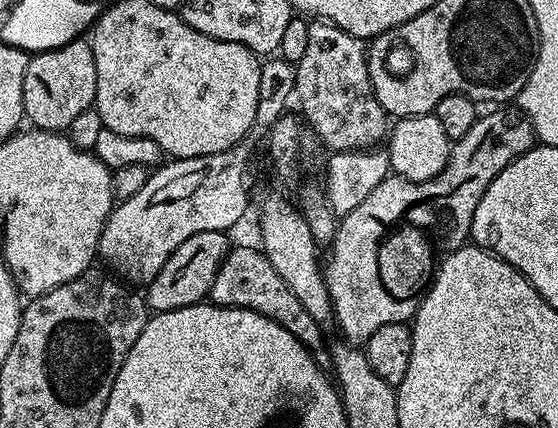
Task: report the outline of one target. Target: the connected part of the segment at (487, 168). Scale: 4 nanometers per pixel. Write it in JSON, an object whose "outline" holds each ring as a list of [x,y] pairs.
{"outline":[[[496,107],[493,113],[477,116],[474,127],[462,135],[462,139],[454,142],[452,154],[444,170],[429,181],[407,181],[404,177],[389,175],[354,211],[350,211],[336,226],[336,237],[330,244],[332,254],[326,257],[323,266],[324,281],[328,284],[332,299],[332,312],[335,324],[340,324],[344,332],[343,340],[357,347],[378,331],[378,327],[386,327],[386,323],[408,323],[416,315],[416,308],[424,298],[434,276],[433,266],[428,266],[432,253],[428,249],[404,249],[400,257],[408,261],[405,265],[396,265],[396,241],[404,241],[408,233],[416,245],[424,245],[428,237],[440,245],[448,245],[449,250],[458,249],[469,240],[474,219],[474,207],[478,207],[478,199],[494,183],[494,179],[511,161],[518,159],[536,141],[536,133],[532,129],[530,119],[512,107]]]}

